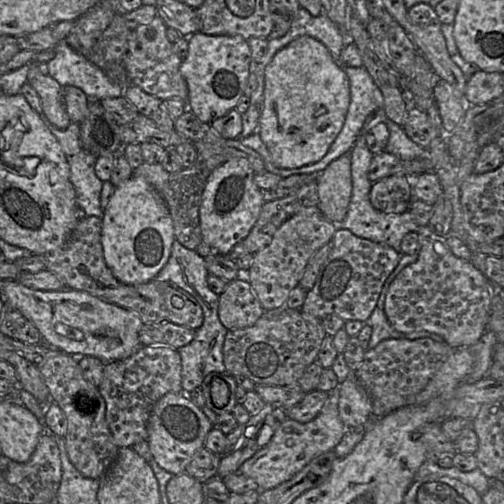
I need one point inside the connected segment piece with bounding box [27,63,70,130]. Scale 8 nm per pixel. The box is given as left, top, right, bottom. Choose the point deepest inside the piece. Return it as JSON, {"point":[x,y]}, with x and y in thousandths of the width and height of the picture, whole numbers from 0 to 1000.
{"point":[97,179]}

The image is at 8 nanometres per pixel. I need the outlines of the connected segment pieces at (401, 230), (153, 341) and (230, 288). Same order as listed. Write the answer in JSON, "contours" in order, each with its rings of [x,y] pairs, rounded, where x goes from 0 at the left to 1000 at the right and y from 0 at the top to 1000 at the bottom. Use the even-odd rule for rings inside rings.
{"contours":[[[[712,266],[706,284],[690,306],[696,313],[698,387],[687,431],[671,446],[671,452],[690,454],[706,468],[766,484],[796,500],[794,486],[800,470],[812,460],[823,460],[831,454],[817,423],[812,417],[796,425],[762,423],[744,415],[736,405],[738,361],[730,353],[730,337],[742,306],[728,290],[724,266]]],[[[335,637],[290,641],[276,659],[284,687],[329,685],[355,694],[387,669],[389,655]]],[[[492,538],[452,560],[435,583],[433,627],[450,655],[496,649],[524,619],[492,558]]]]}

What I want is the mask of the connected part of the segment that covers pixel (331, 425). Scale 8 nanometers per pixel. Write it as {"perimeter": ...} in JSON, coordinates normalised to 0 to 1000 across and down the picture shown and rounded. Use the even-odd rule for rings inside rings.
{"perimeter":[[[665,770],[635,819],[615,837],[595,839],[569,829],[542,859],[538,873],[500,907],[490,911],[470,937],[502,950],[512,974],[526,974],[577,950],[603,925],[629,905],[661,893],[687,859],[687,845],[673,825],[673,780]]]}

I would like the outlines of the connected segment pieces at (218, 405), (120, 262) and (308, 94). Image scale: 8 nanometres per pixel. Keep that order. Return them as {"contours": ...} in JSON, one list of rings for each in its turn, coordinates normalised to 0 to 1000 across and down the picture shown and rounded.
{"contours":[[[[423,738],[413,742],[399,762],[399,772],[409,804],[431,823],[460,819],[462,810],[472,800],[466,780],[456,784],[454,768],[438,752],[437,740]]],[[[262,349],[228,371],[206,417],[200,480],[210,526],[236,560],[274,565],[306,554],[333,520],[347,474],[327,399],[286,353]]],[[[601,69],[583,77],[573,87],[556,97],[526,135],[522,218],[516,228],[514,250],[508,262],[512,262],[516,274],[528,288],[538,308],[538,315],[548,331],[567,335],[607,329],[637,317],[649,306],[655,290],[665,280],[681,252],[692,208],[694,163],[688,147],[681,137],[681,131],[661,119],[653,99],[641,85],[621,73]]]]}

